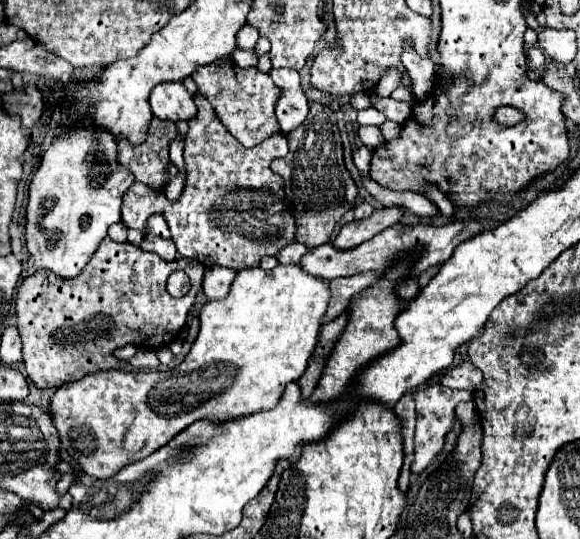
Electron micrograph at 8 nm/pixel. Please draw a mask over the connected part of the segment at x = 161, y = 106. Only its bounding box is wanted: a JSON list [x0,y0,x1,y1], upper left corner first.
[151,82,197,122]

